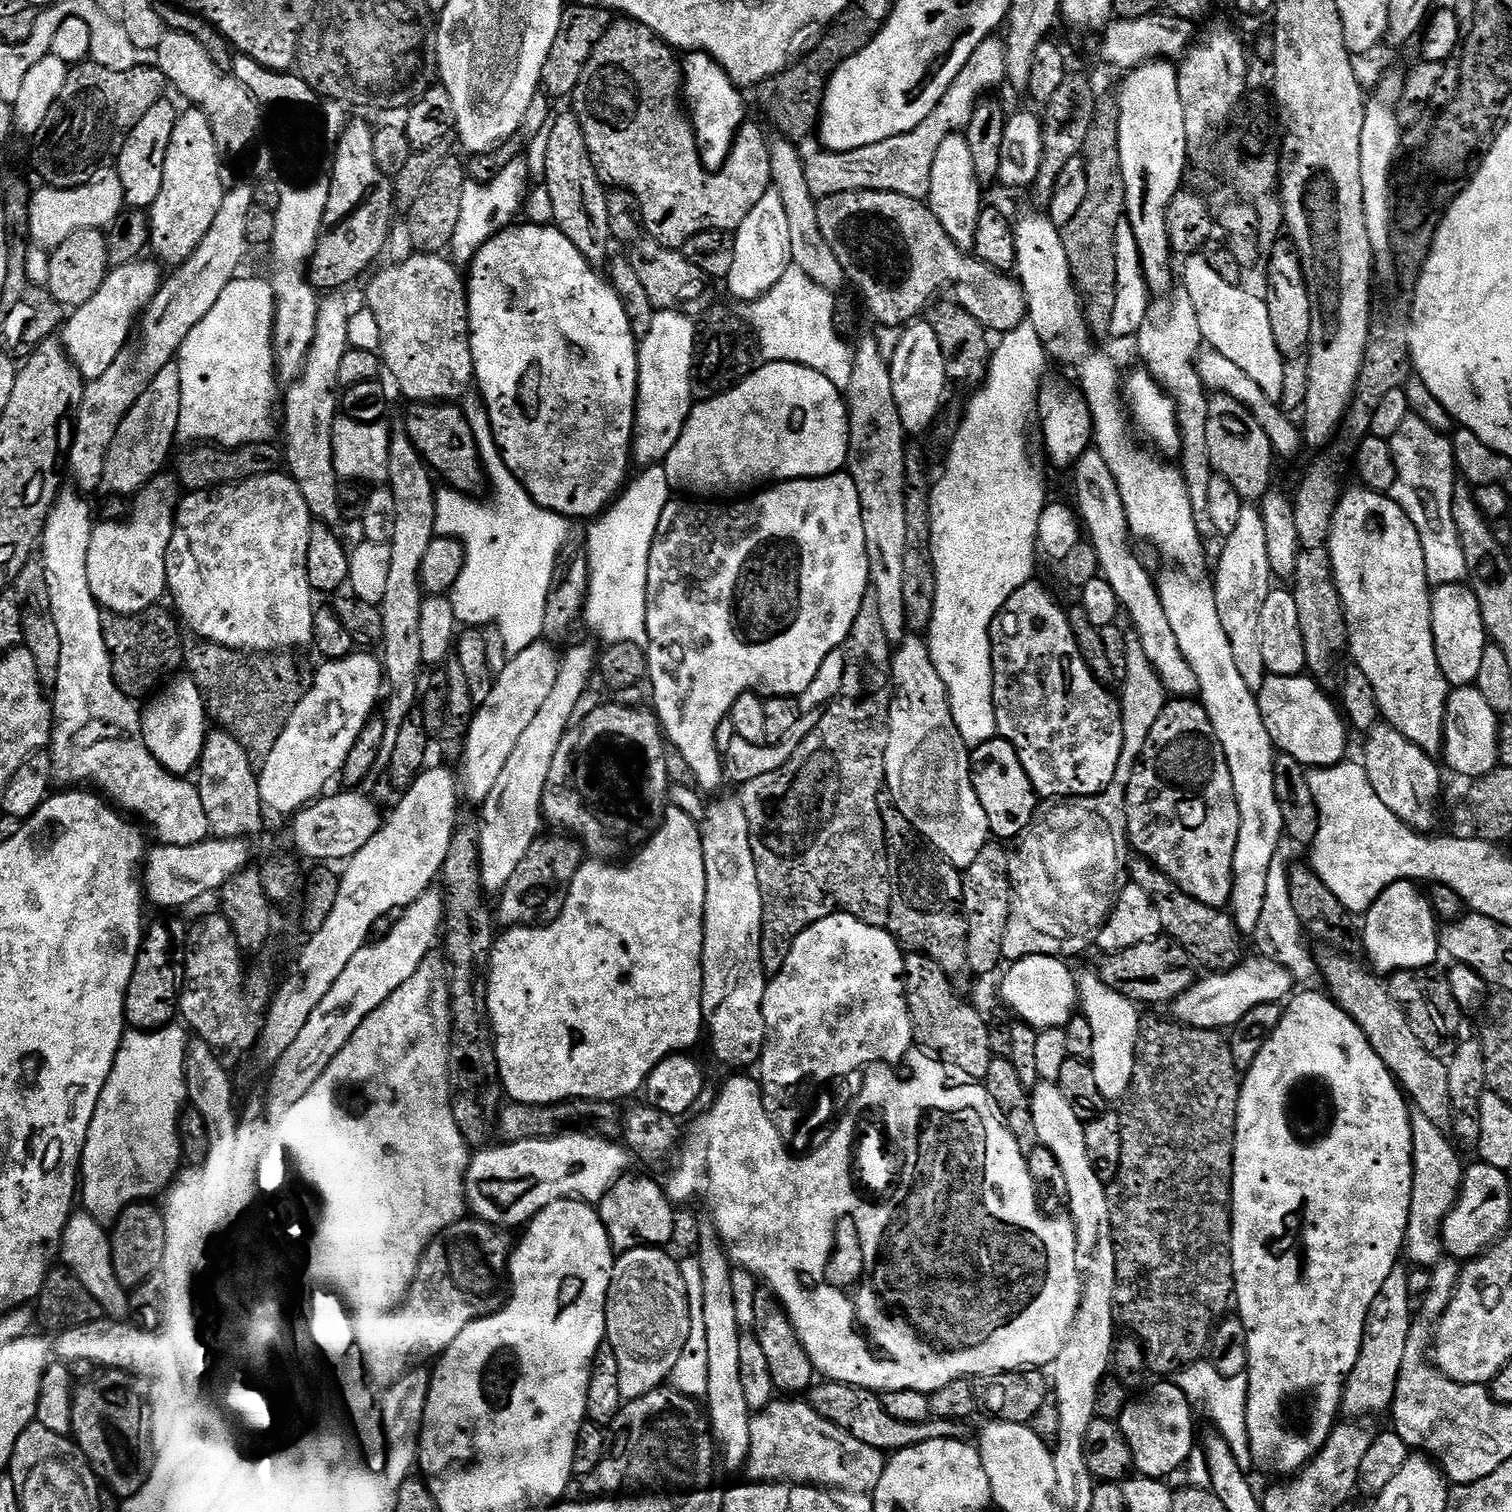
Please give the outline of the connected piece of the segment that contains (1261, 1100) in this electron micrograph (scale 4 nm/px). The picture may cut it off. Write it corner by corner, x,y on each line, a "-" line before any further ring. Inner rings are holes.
1300,990
1287,1001
1286,1007
1281,1014
1281,1020
1277,1028
1268,1035
1266,1046
1258,1050
1258,1058
1254,1058
1254,1066
1243,1073
1240,1086
1240,1101
1238,1102
1238,1118
1236,1119
1236,1145
1234,1146
1234,1162
1232,1163
1232,1261
1234,1262
1234,1279
1236,1280
1236,1291
1234,1293
1234,1308
1240,1317
1242,1326
1246,1326
1246,1338
1248,1339
1248,1401
1246,1402
1246,1430
1248,1431
1247,1455
1264,1472
1277,1472
1277,1477
1284,1478
1289,1474
1295,1474
1308,1465
1313,1458
1324,1449
1324,1443
1330,1438
1333,1428
1338,1423
1338,1417
1342,1412
1342,1401
1344,1399
1344,1384
1348,1381
1350,1370
1354,1370
1354,1362
1358,1362
1358,1354
1362,1350
1362,1334
1366,1314
1370,1310
1370,1302
1374,1302
1374,1294
1382,1290
1382,1282
1390,1276
1393,1269
1398,1266
1396,1255
1403,1253
1406,1248
1406,1237
1408,1234
1408,1219
1410,1218
1410,1198
1412,1197
1412,1121
1410,1119
1410,1108
1406,1098
1398,1084
1396,1084
1390,1070
1374,1054
1366,1034
1342,1010
1337,1006
1331,996
1320,992
1308,992
1312,990

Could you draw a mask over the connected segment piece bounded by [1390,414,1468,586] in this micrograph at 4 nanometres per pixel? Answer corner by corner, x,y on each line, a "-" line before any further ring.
1410,414
1395,441
1396,484
1390,493
1397,504
1404,507
1410,522
1422,538
1422,550
1426,554
1428,583
1432,586
1461,583
1468,575
1466,554
1458,542
1458,530
1454,530
1452,513
1452,486
1456,459
1452,456
1452,441
1446,435
1428,428
1424,432
1424,420
1416,414

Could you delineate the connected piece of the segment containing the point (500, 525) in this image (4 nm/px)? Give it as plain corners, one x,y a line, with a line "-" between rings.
465,395
462,407
480,451
480,463
484,465
491,487
492,484
496,487
496,508
492,504
483,504
480,498
457,492
451,486
441,487
436,493
436,535
460,540
466,550
466,562
462,566
462,574
458,574
458,582
450,593
457,621
464,626
492,624
488,626
495,626
499,630
502,634
502,642
506,642
509,657
514,657
522,650
526,650
526,646
537,643
544,636
546,594
550,594
550,578
554,574
554,562
570,540
568,536
570,520
569,517
539,508
524,489
520,477
515,476
506,466
498,442
494,438
488,408
479,395

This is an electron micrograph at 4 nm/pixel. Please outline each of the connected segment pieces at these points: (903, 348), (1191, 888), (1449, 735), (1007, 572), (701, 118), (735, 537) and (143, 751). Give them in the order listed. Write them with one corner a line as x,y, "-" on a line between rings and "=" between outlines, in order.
913,322
903,329
901,341
888,368
898,417
905,433
909,437
920,436
935,422
944,404
944,387
950,384
946,362
942,362
942,346
938,346
938,337
927,322
=
1172,698
1167,701
1146,738
1145,748
1128,780
1123,812
1131,847
1143,859
1156,865
1190,898
1211,908
1224,910
1229,907
1240,811
1226,754
1203,704
1192,698
=
1452,688
1444,714
1444,747
1442,760
1452,772
1460,776
1479,778
1490,775
1500,764
1501,717
1486,703
1486,698
1475,688
=
1030,322
1019,324
1014,330
1003,333
999,337
1000,345
995,345
988,361
988,377
983,384
979,385
976,397
968,404
968,409
964,412
964,421
960,424
960,429
956,432
956,437
952,440
952,449
948,452
948,461
944,464
944,473
940,476
940,481
931,485
931,496
929,498
930,516
930,550
933,551
934,574
937,578
937,593
934,594
933,620
930,621
926,631
926,643
934,666
942,678
942,682
948,691
948,701
950,710
954,714
954,726
958,726
958,734
970,746
984,744
987,740
993,739
997,735
996,715
994,714
994,698
992,697
992,619
1002,610
1002,606
1029,580
1033,579
1036,568
1036,556
1038,557
1038,518
1042,518
1042,510
1046,503
1044,497
1044,480
1040,477
1038,469
1032,465
1032,460
1028,457
1028,427
1034,424
1034,417
1037,415
1036,395
1040,393
1040,381
1044,379
1049,371
1050,357
1044,350
1044,343
1034,330
=
690,52
682,60
682,96
696,133
696,149
709,172
719,172
734,150
737,133
746,123
744,96
728,76
727,70
704,52
=
844,470
833,472
831,476
822,476
814,480
786,480
769,487
767,490
757,491
747,498
737,499
740,500
737,504
724,504
728,502
697,502
692,498
680,499
684,500
676,500
676,498
669,499
666,510
662,510
662,518
658,522
658,530
654,534
654,542
650,550
650,566
648,567
648,614
646,616
646,626
648,627
648,642
646,645
648,653
647,679
649,681
652,680
652,684
650,683
650,704
664,729
667,743
671,747
677,748
682,756
686,758
687,765
694,770
694,775
697,778
696,788
704,794
716,791
716,793
719,793
721,791
721,789
719,790
720,783
725,783
726,780
722,755
715,748
715,735
719,722
730,716
734,702
738,702
738,698
744,692
759,692
765,698
769,696
791,696
799,698
803,694
806,686
810,686
810,682
814,682
814,674
818,674
818,666
822,666
822,662
826,662
826,654
837,651
843,645
844,641
848,639
850,626
854,626
854,618
858,618
858,610
862,606
862,602
870,595
870,562
867,560
866,535
862,522
862,506
859,504
858,488
855,485
854,478
=
64,490
57,495
55,504
48,512
42,537
44,581
46,590
50,590
52,621
54,626
58,626
58,638
62,642
56,666
56,697
53,695
50,700
54,717
50,745
53,781
57,785
60,783
60,786
95,786
117,809
131,814
145,825
148,823
157,836
155,839
161,844
201,844
203,840
209,839
210,833
206,810
202,810
199,787
193,781
191,784
191,779
167,772
158,758
150,754
140,725
141,709
132,705
135,704
133,697
118,690
112,677
112,657
108,655
104,641
102,609
90,590
90,578
86,578
86,554
90,550
94,527
92,508
79,491
71,491

